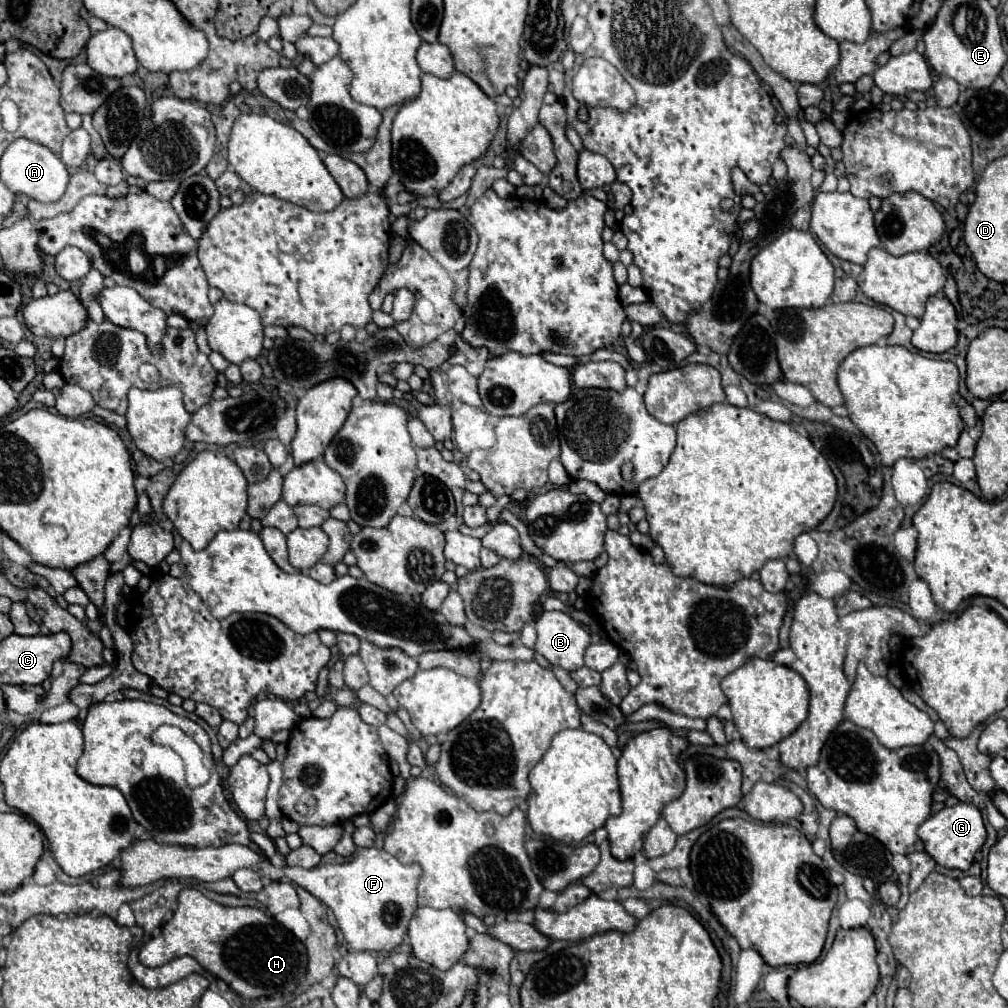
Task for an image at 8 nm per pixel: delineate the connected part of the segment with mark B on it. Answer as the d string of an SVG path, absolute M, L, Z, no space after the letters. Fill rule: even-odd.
M543 611L535 619L535 627L539 635L535 651L539 655L565 671L583 667L583 653L591 645L591 637L575 619L563 611Z

